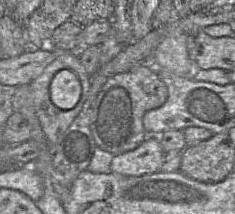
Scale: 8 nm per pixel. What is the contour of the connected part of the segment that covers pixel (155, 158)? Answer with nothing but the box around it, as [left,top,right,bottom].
[111,136,164,176]

